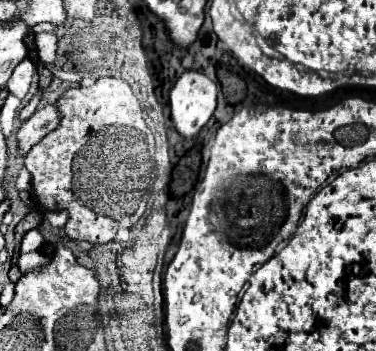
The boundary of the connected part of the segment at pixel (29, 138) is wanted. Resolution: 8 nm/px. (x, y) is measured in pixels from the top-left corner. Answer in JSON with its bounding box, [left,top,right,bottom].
[16,105,58,157]

